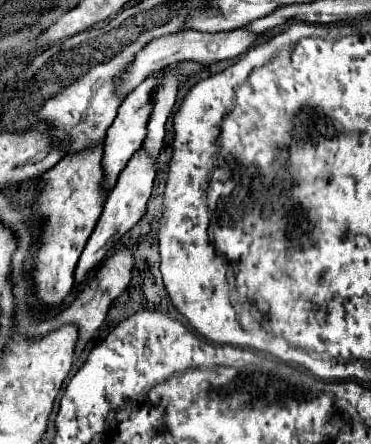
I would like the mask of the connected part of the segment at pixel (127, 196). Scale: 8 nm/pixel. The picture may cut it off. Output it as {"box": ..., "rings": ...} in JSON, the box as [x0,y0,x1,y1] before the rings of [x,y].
{"box":[76,147,156,283],"rings":[[[142,147],[142,149],[138,149],[130,157],[128,165],[122,169],[122,173],[120,173],[114,189],[110,191],[110,195],[108,195],[108,199],[104,203],[104,211],[102,211],[102,215],[100,215],[100,219],[98,219],[98,223],[96,223],[96,227],[94,227],[94,231],[92,231],[86,247],[84,247],[84,251],[80,255],[80,261],[78,261],[78,267],[76,267],[76,283],[82,283],[84,277],[86,277],[86,273],[90,269],[94,269],[108,255],[108,251],[116,245],[116,241],[128,229],[132,229],[138,223],[138,219],[144,215],[146,201],[150,197],[154,177],[156,177],[156,159],[152,159],[148,155],[148,151]]]}

